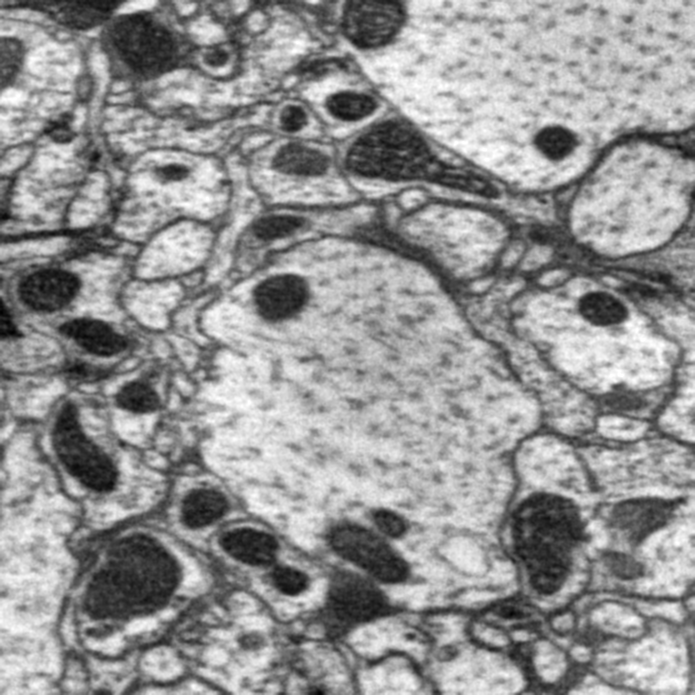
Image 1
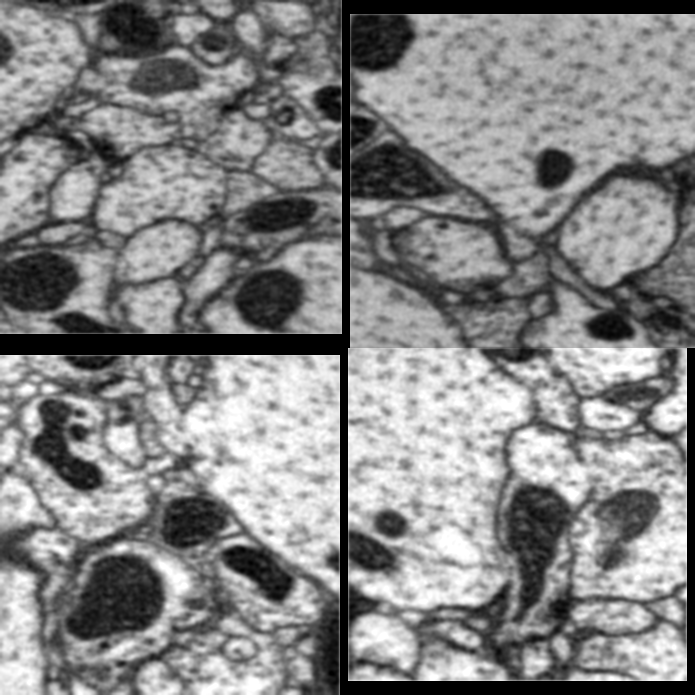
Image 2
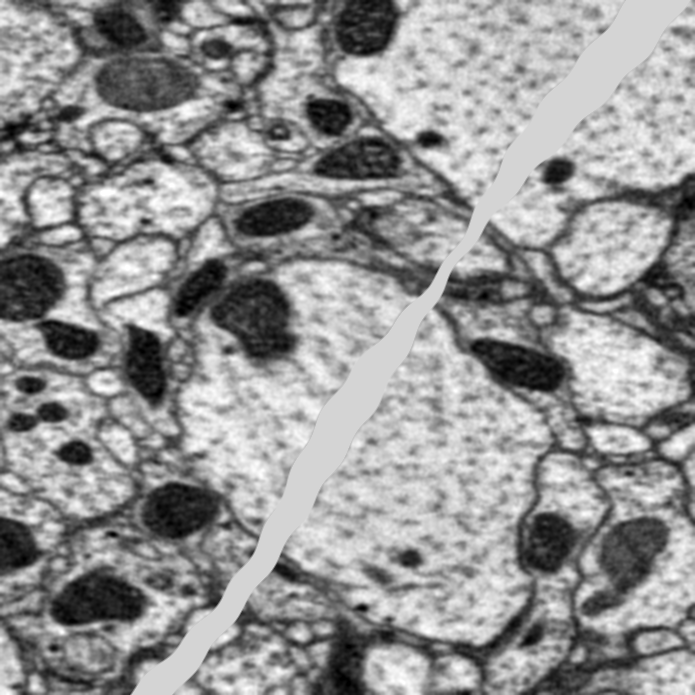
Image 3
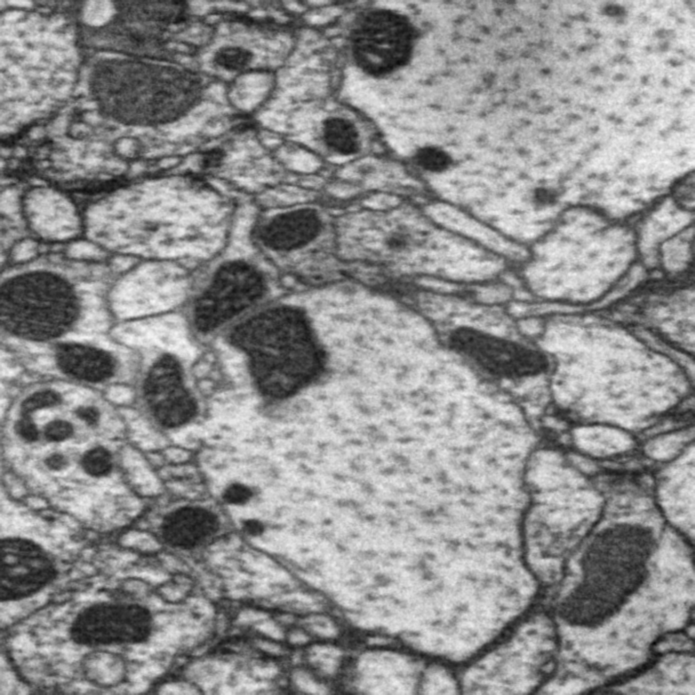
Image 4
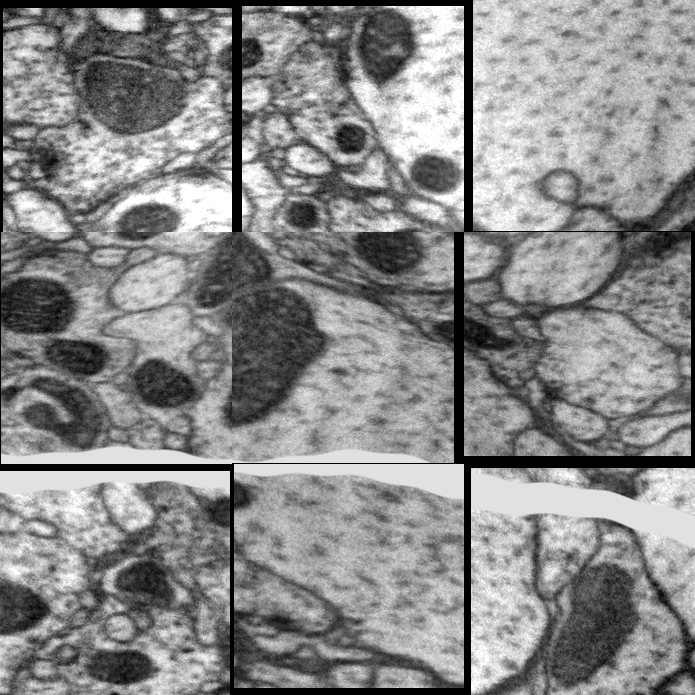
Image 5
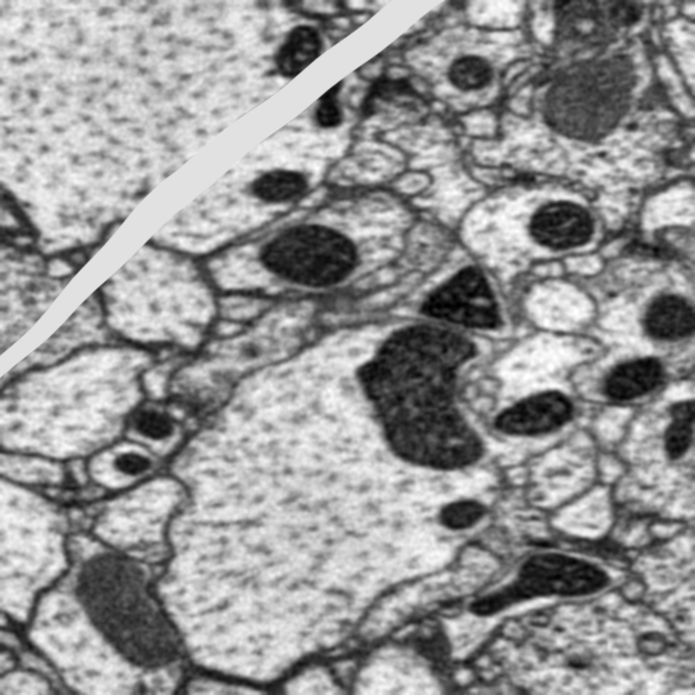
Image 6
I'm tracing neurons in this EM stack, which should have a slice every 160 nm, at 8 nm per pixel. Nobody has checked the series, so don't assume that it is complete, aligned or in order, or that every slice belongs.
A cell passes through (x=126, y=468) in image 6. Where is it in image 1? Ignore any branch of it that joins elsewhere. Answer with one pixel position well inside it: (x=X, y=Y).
(x=618, y=428)

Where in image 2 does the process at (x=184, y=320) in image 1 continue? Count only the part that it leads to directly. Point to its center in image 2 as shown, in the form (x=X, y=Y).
(x=218, y=269)

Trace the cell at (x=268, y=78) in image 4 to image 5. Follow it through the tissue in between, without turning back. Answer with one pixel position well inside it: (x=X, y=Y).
(x=254, y=95)

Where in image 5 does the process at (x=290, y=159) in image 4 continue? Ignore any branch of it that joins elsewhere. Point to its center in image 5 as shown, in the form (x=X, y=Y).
(x=304, y=159)

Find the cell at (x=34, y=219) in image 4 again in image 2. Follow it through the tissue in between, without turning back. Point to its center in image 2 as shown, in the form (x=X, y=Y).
(x=72, y=197)

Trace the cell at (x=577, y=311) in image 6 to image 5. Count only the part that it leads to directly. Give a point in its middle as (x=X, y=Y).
(x=160, y=282)

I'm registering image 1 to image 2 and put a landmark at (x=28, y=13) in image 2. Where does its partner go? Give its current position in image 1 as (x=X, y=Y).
(x=34, y=27)

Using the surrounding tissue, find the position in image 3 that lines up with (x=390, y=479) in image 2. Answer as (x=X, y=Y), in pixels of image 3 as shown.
(x=412, y=503)

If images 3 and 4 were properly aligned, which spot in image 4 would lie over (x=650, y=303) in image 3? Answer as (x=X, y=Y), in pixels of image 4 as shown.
(x=638, y=295)

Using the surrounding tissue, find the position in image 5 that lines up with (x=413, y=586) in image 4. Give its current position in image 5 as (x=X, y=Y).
(x=427, y=593)

